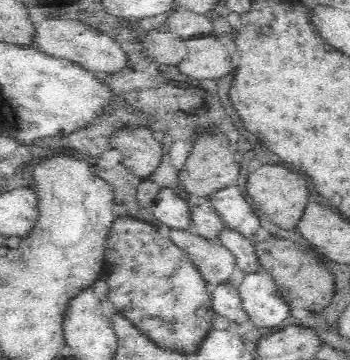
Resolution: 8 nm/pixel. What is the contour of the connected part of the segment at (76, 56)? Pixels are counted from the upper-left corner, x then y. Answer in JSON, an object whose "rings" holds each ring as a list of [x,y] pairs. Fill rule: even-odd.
{"rings":[[[46,18],[34,21],[31,45],[40,50],[41,53],[54,58],[76,62],[77,65],[92,73],[116,73],[128,62],[126,53],[109,35],[78,20]]]}

